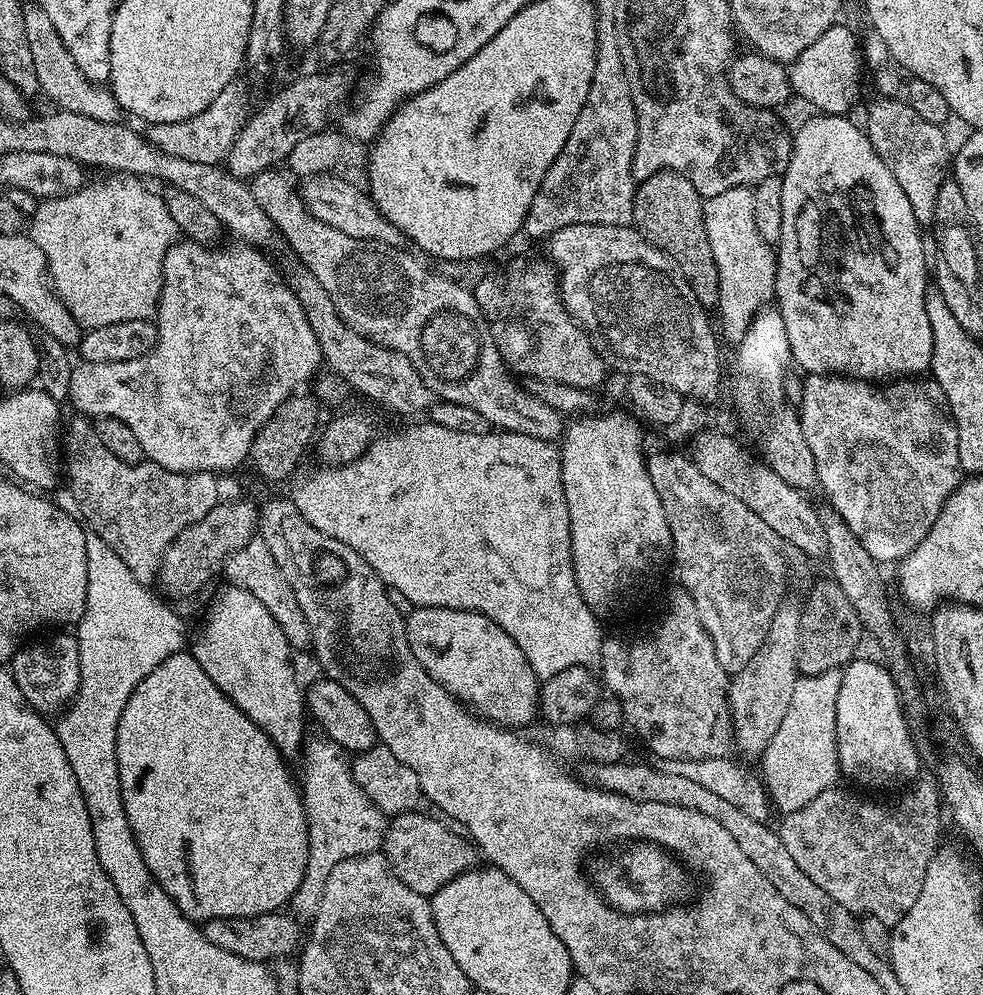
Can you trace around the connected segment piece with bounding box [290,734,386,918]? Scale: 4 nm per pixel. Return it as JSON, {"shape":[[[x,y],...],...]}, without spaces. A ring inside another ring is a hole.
{"shape":[[[316,734],[313,740],[311,737],[305,743],[303,756],[302,795],[308,823],[308,857],[306,874],[298,890],[294,890],[290,908],[297,917],[311,918],[318,910],[318,902],[322,902],[322,890],[326,890],[326,882],[334,866],[338,866],[338,862],[346,862],[346,858],[375,852],[385,843],[386,816],[378,806],[374,806],[374,802],[370,802],[370,798],[366,798],[358,782],[354,782],[349,757],[333,740]]]}

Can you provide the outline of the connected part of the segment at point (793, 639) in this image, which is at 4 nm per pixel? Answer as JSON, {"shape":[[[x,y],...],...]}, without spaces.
{"shape":[[[799,603],[787,604],[776,609],[762,646],[754,654],[754,658],[750,658],[748,665],[731,677],[728,686],[728,708],[732,712],[734,748],[744,756],[763,757],[770,738],[776,733],[778,726],[782,726],[782,718],[786,718],[786,710],[790,706],[790,697],[794,695],[794,686],[798,679],[798,630],[802,608]]]}

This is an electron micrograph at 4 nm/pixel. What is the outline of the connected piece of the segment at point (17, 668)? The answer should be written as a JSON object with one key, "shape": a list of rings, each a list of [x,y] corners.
{"shape":[[[64,630],[57,632],[60,632],[57,636],[25,643],[10,661],[10,671],[14,682],[18,682],[18,690],[22,690],[31,708],[41,714],[59,713],[72,703],[80,685],[80,651],[75,635],[68,633],[67,636]]]}

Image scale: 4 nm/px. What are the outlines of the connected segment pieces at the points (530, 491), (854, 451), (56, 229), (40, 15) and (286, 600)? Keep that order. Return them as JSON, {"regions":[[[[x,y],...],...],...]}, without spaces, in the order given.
{"regions":[[[[431,422],[416,424],[413,428],[404,428],[401,432],[392,432],[389,436],[383,436],[381,435],[379,438],[373,440],[371,446],[360,455],[358,460],[339,466],[321,467],[321,472],[316,472],[313,476],[306,477],[297,486],[296,493],[294,493],[296,508],[306,518],[306,522],[310,522],[310,526],[322,530],[322,534],[330,534],[334,538],[338,538],[338,542],[346,542],[346,546],[350,546],[358,554],[362,554],[362,558],[374,569],[383,584],[388,588],[393,588],[394,590],[399,590],[402,594],[406,594],[406,598],[410,598],[410,602],[416,608],[467,608],[470,612],[481,612],[483,616],[493,620],[499,628],[506,630],[506,634],[510,634],[510,638],[516,640],[516,645],[522,650],[522,654],[526,654],[526,662],[530,662],[530,666],[537,678],[553,676],[575,664],[591,665],[600,655],[602,635],[600,636],[599,622],[601,621],[590,610],[590,606],[586,606],[586,602],[578,590],[578,582],[574,574],[574,566],[572,565],[572,535],[570,534],[570,510],[566,510],[566,494],[562,486],[562,466],[560,465],[559,447],[551,440],[530,438],[530,434],[518,434],[517,432],[505,432],[503,430],[491,430],[486,434],[468,434],[459,432],[458,430],[448,430],[443,426]]],[[[805,375],[804,389],[800,392],[800,404],[798,411],[802,422],[802,434],[806,434],[806,443],[810,446],[810,451],[814,454],[814,462],[818,466],[819,487],[824,488],[828,495],[828,500],[834,511],[844,519],[846,526],[860,539],[862,546],[878,562],[893,560],[899,562],[908,556],[926,538],[926,534],[938,518],[945,502],[950,498],[954,489],[962,483],[962,469],[958,458],[958,430],[956,429],[956,419],[952,417],[952,411],[948,405],[946,394],[942,394],[942,386],[931,378],[900,378],[895,382],[888,382],[881,386],[876,382],[866,380],[854,380],[847,376],[813,376]]],[[[108,174],[105,180],[96,180],[85,183],[83,188],[58,198],[40,200],[36,205],[36,213],[30,217],[30,235],[32,241],[42,250],[42,254],[48,263],[48,279],[61,302],[70,310],[70,314],[85,329],[97,328],[98,326],[110,326],[114,322],[130,322],[131,320],[152,320],[156,315],[156,302],[160,298],[160,287],[164,277],[164,259],[171,244],[177,243],[178,229],[174,218],[170,218],[170,210],[166,210],[166,202],[163,195],[158,191],[151,192],[143,188],[141,181],[135,176],[123,174]]],[[[28,2],[24,4],[24,17],[26,39],[34,57],[34,70],[38,73],[40,92],[48,95],[59,111],[86,114],[86,118],[98,118],[98,122],[117,123],[121,119],[122,109],[114,94],[104,84],[95,84],[86,78],[86,74],[82,74],[82,70],[78,70],[78,62],[70,58],[70,50],[66,50],[62,38],[58,38],[54,22],[50,22],[46,10],[42,10],[39,3]]],[[[253,538],[246,546],[238,549],[236,553],[228,557],[222,572],[225,577],[228,575],[226,580],[229,585],[248,590],[266,606],[266,610],[270,610],[274,622],[282,626],[282,634],[286,634],[293,649],[307,649],[311,645],[312,635],[306,618],[302,614],[302,606],[298,606],[298,598],[294,598],[294,590],[290,590],[290,582],[286,582],[286,574],[282,574],[278,562],[274,562],[274,554],[270,554],[270,546],[266,546],[264,540]]]]}

